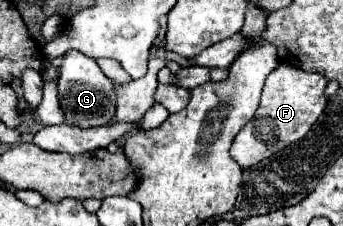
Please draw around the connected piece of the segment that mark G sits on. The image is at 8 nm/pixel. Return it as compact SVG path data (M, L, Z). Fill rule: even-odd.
M66 50L66 54L62 56L62 66L58 76L58 98L66 114L64 122L80 128L110 124L116 108L112 82L102 74L94 58L82 56L82 52L74 52L74 50Z

